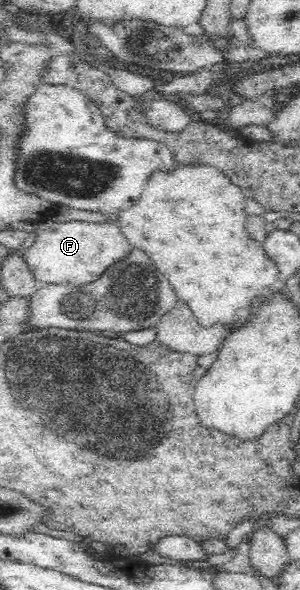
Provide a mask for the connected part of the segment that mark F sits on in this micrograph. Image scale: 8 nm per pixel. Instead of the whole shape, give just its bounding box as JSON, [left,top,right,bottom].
[23,220,131,286]

